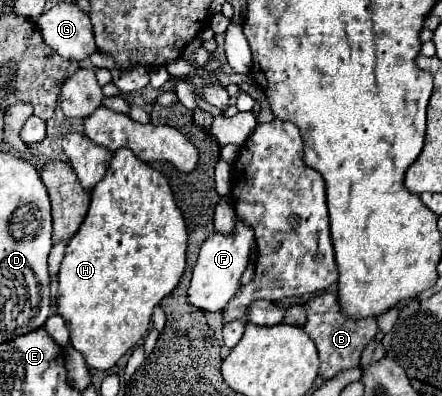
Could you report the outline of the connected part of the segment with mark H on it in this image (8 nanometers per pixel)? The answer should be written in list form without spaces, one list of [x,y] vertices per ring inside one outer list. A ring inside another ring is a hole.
[[[117,149],[103,181],[97,183],[91,193],[91,207],[81,231],[77,231],[77,235],[67,243],[59,271],[59,315],[71,323],[71,343],[85,357],[89,367],[101,371],[111,369],[145,337],[153,309],[173,291],[183,275],[185,255],[187,227],[167,179],[131,153],[131,149]]]

